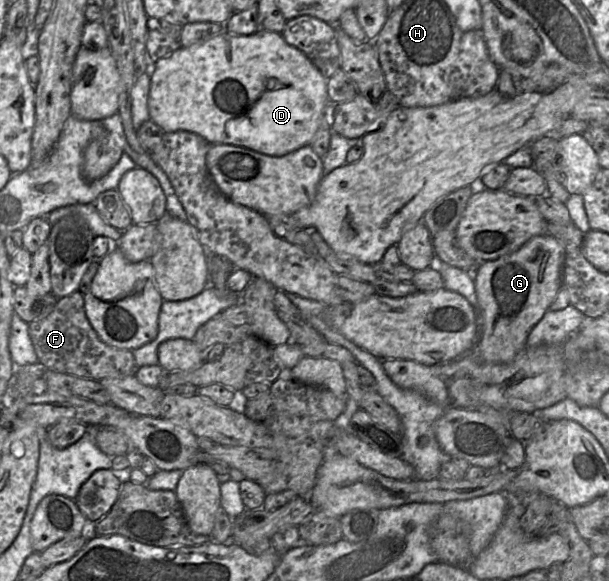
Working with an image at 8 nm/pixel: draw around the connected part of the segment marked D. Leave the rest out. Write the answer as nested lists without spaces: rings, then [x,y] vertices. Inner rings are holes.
[[[224,31],[217,36],[192,46],[181,47],[170,55],[157,60],[148,74],[151,76],[148,97],[150,119],[165,132],[185,130],[202,136],[210,144],[242,146],[271,156],[283,156],[310,144],[321,118],[329,106],[333,105],[327,93],[327,79],[302,51],[290,46],[284,40],[282,34],[276,32],[256,32],[252,35],[240,35]]]

